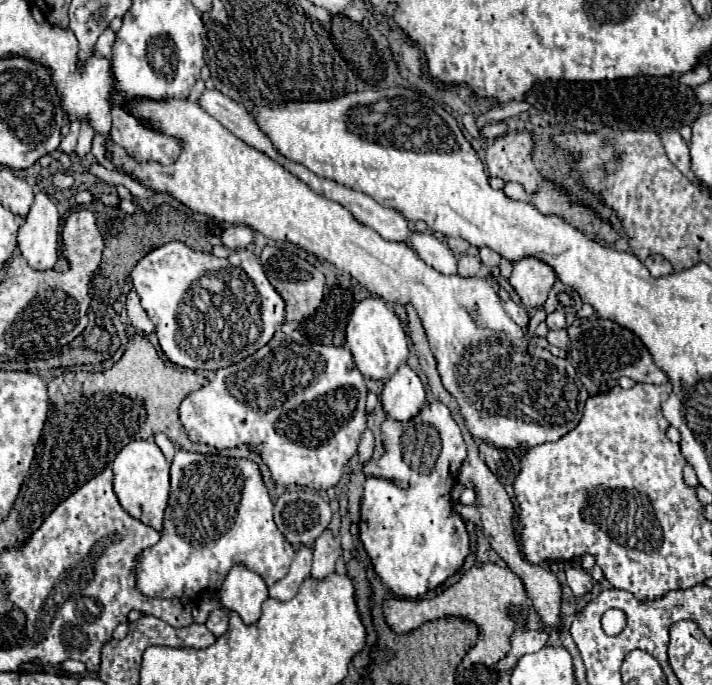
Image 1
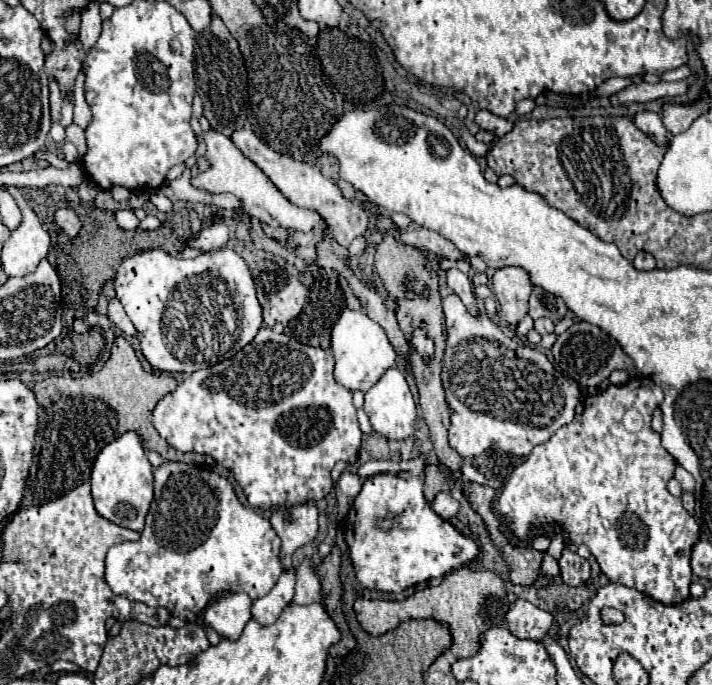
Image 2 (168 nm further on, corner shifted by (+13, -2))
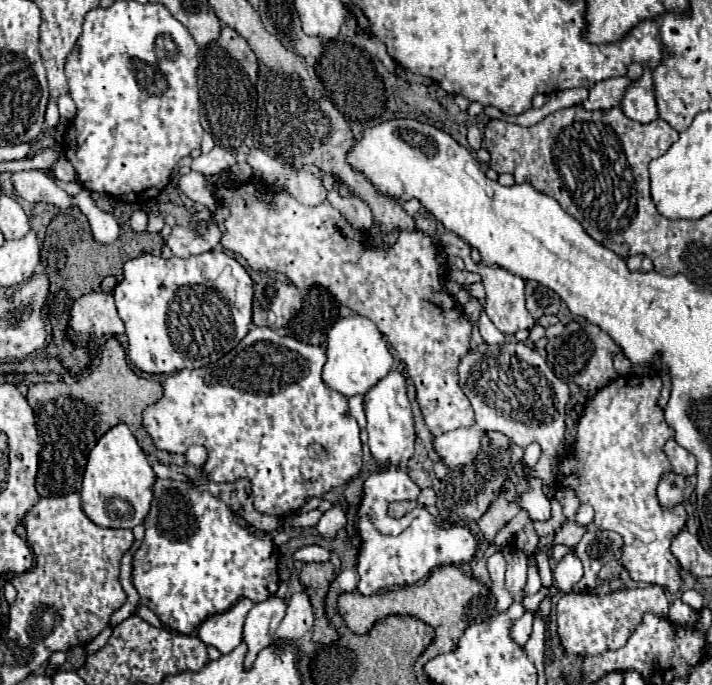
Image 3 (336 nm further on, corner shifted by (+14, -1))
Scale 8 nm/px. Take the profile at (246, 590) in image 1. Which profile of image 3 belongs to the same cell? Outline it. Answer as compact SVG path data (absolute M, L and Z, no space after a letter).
M242 598L224 614L208 616L198 628L198 638L208 646L218 648L222 654L232 652L242 642L242 626L252 606L254 604L248 598Z

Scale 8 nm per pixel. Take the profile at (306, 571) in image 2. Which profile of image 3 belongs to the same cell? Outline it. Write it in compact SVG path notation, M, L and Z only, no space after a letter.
M296 592L288 600L286 616L278 626L278 632L274 634L276 642L280 640L302 640L302 636L312 628L314 622L314 610L310 604L308 592Z

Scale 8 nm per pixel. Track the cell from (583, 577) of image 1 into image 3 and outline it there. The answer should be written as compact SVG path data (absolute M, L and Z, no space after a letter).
M590 528L582 536L578 546L574 548L574 552L578 554L578 558L584 566L582 580L576 582L572 588L576 594L588 594L596 588L596 576L598 576L602 564L606 564L618 556L620 544L622 544L622 538L616 532Z

